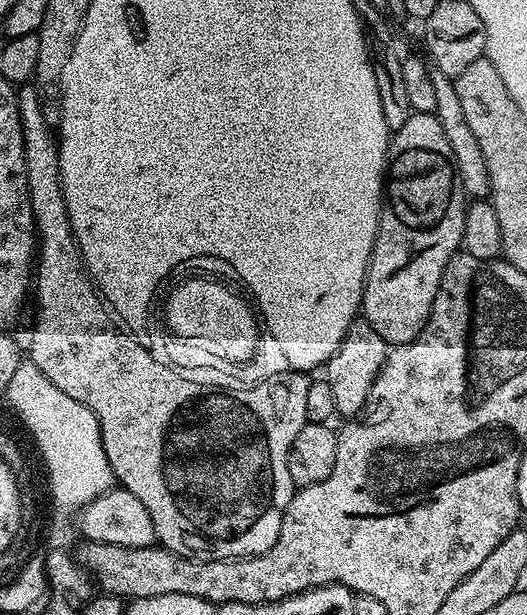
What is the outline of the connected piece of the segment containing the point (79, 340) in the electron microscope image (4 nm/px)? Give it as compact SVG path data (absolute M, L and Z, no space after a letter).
M26 83L17 90L17 95L22 138L24 139L26 174L28 175L30 202L34 212L36 230L38 318L35 319L34 330L30 333L28 360L36 367L40 367L40 371L44 371L44 375L48 375L48 379L52 379L52 383L56 383L56 387L60 387L60 391L64 391L64 395L76 399L76 403L84 403L84 407L88 407L88 411L92 411L92 415L96 415L104 443L104 453L108 455L108 463L114 472L115 482L121 488L132 491L132 495L136 495L136 499L140 499L140 503L144 503L148 515L152 515L154 536L160 542L161 548L170 549L176 555L195 557L201 561L228 561L235 557L255 557L261 553L267 553L272 547L272 543L276 543L276 539L280 535L282 516L296 492L296 486L288 475L288 451L292 447L292 439L296 439L300 427L304 427L308 420L306 408L308 407L308 387L311 378L305 372L291 371L277 373L275 377L261 381L259 385L240 389L215 389L213 385L196 383L184 376L177 368L160 363L141 343L134 340L125 328L119 327L94 282L91 281L89 273L86 272L86 264L82 262L82 252L78 250L72 223L68 219L68 207L62 194L62 172L58 166L58 137L55 130L44 119L43 102L38 101L39 90L33 84Z

